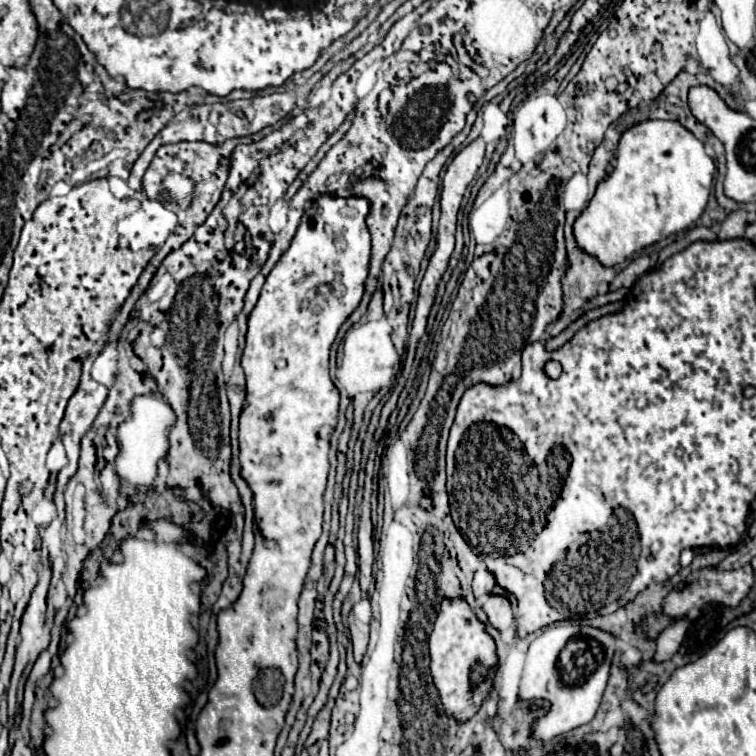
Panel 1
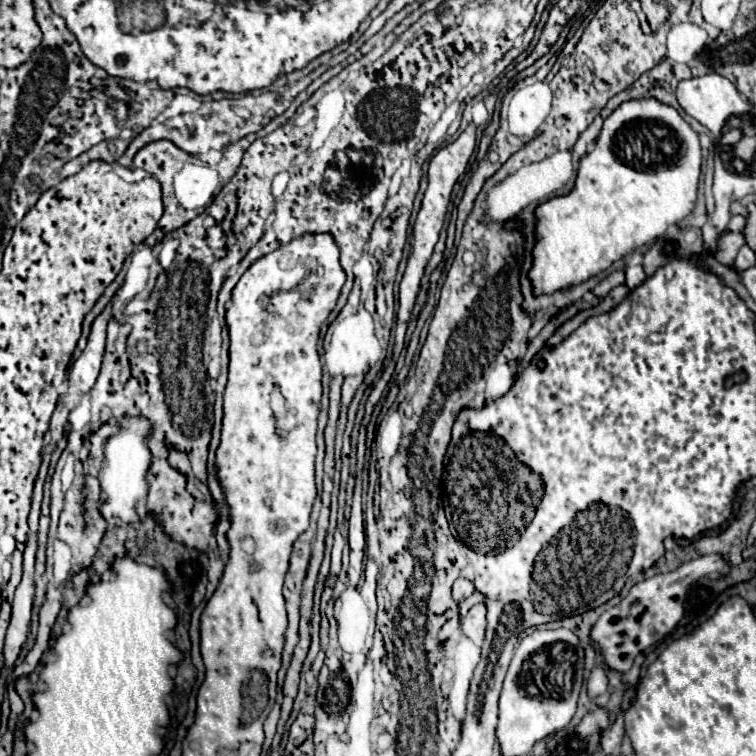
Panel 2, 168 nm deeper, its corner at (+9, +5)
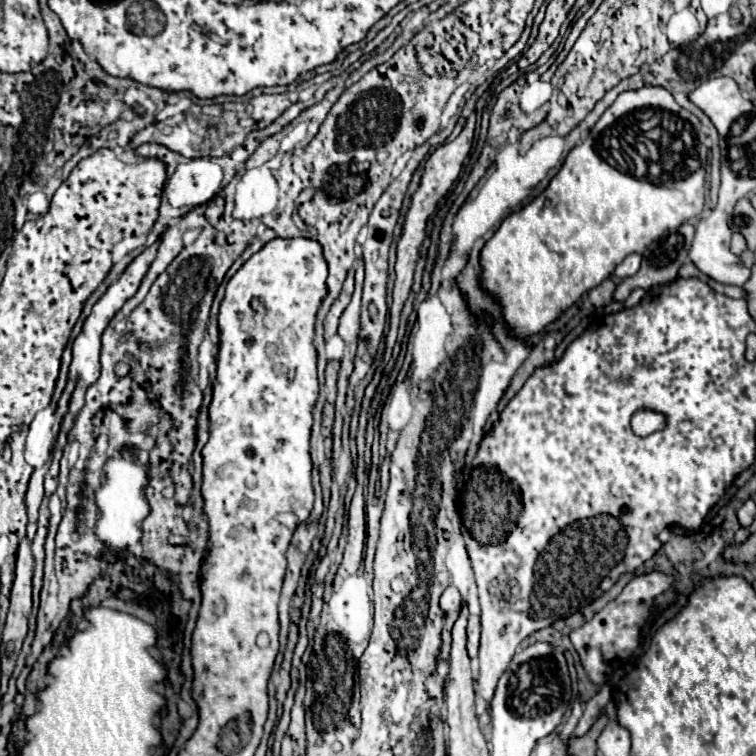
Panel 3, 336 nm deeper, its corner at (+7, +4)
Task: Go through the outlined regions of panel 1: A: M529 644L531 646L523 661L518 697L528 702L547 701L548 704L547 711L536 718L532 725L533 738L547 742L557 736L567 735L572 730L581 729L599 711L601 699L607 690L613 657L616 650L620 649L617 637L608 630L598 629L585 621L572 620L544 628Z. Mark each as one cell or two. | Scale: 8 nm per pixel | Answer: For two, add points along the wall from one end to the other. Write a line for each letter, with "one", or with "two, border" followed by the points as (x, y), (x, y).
A: one

